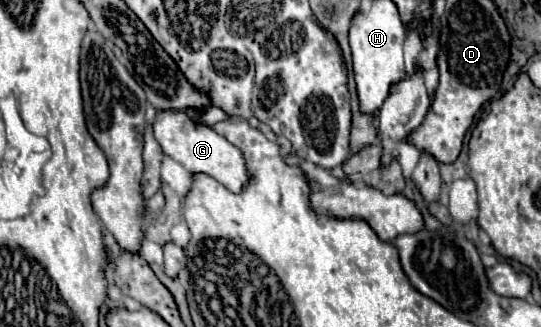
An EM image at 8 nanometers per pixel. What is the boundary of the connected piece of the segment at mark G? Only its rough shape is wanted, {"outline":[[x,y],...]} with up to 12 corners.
{"outline":[[157,111],[161,149],[189,173],[233,193],[245,187],[241,151],[185,111]]}

